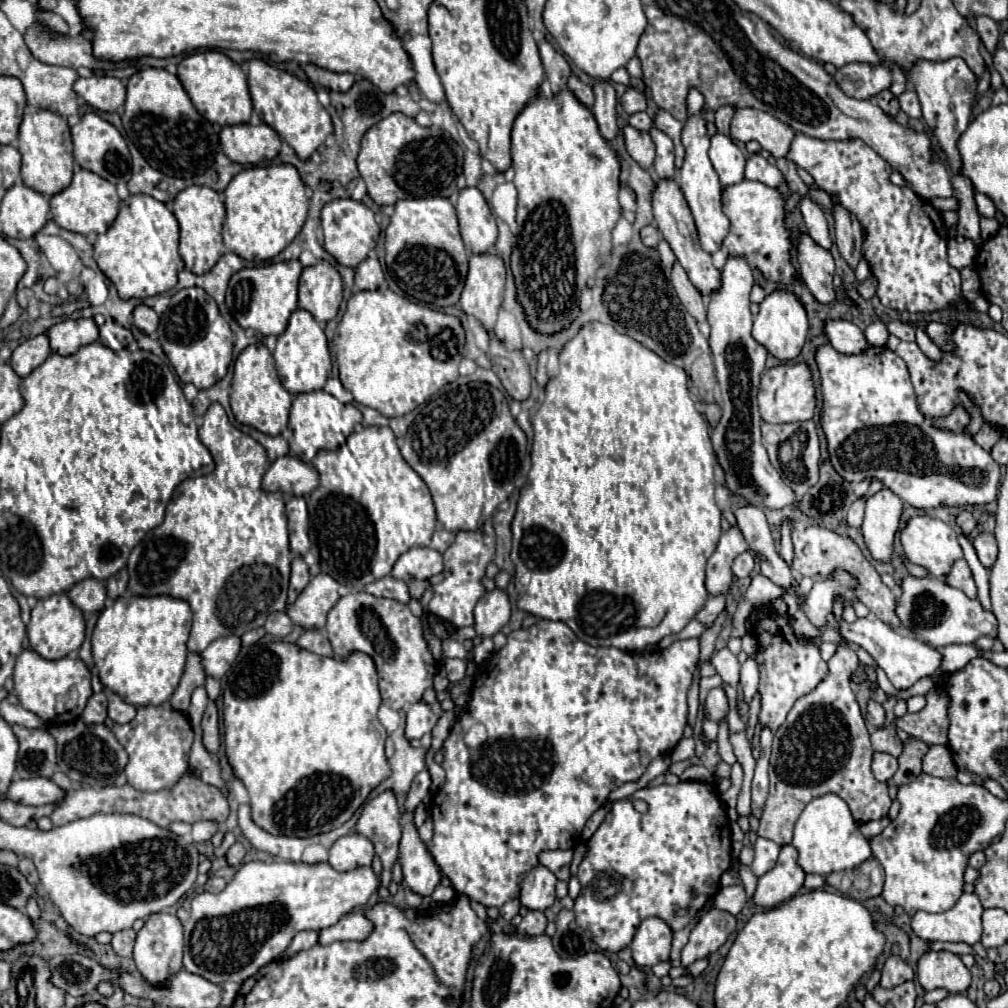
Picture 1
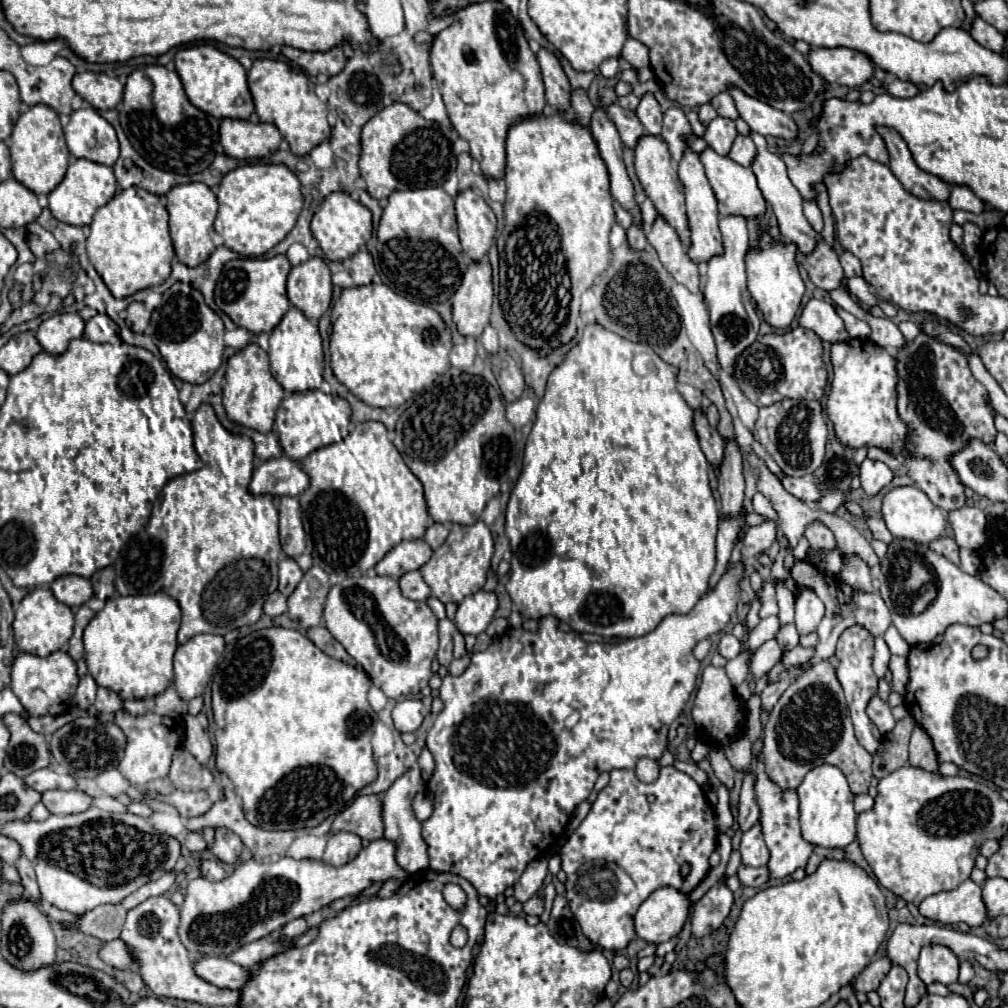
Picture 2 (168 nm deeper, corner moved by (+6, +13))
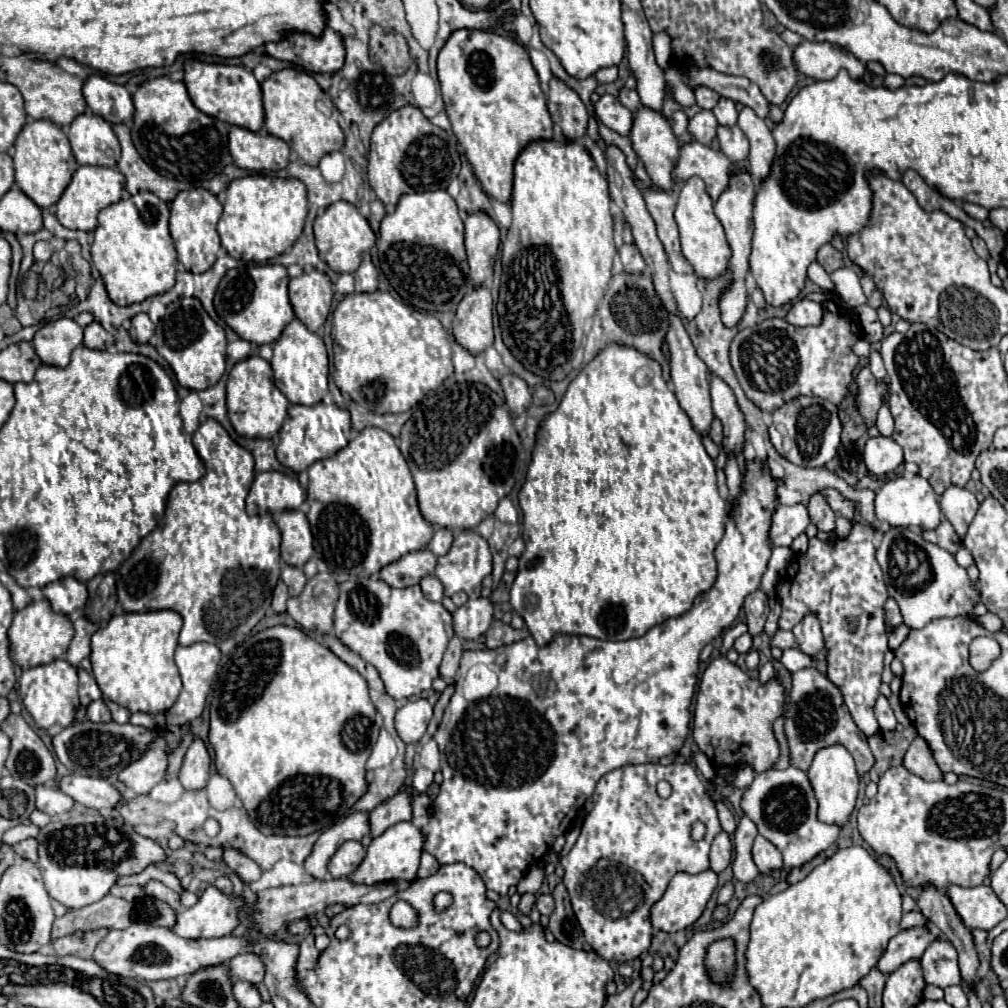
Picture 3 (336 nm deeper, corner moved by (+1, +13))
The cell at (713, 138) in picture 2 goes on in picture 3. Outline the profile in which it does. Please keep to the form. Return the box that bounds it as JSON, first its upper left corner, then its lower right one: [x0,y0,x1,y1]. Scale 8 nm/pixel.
[712,97,738,125]

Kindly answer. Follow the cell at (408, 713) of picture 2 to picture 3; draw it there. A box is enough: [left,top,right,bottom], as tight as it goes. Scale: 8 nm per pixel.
[396,699,432,743]

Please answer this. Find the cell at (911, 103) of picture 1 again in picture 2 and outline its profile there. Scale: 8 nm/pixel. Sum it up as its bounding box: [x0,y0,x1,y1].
[887,79,919,97]

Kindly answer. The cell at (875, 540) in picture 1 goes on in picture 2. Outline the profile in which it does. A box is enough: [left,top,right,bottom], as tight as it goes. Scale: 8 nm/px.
[859,457,893,495]

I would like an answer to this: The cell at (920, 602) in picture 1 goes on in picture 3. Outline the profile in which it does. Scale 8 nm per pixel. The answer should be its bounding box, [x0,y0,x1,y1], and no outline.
[876,527,980,629]

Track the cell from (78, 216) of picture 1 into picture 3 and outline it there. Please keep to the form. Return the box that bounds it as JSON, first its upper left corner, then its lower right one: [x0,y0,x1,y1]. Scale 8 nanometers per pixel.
[56,165,124,231]

